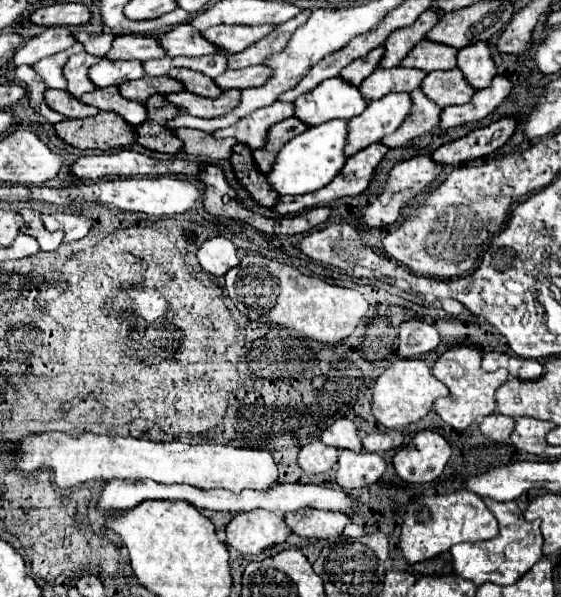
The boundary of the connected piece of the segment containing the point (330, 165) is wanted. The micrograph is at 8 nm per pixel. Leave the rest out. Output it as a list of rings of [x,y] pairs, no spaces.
[[[332,119],[318,127],[310,127],[296,139],[288,141],[278,153],[272,171],[268,173],[274,191],[278,191],[280,195],[302,195],[326,187],[346,165],[348,159],[344,155],[344,147],[348,141],[346,137],[348,137],[348,121]]]

